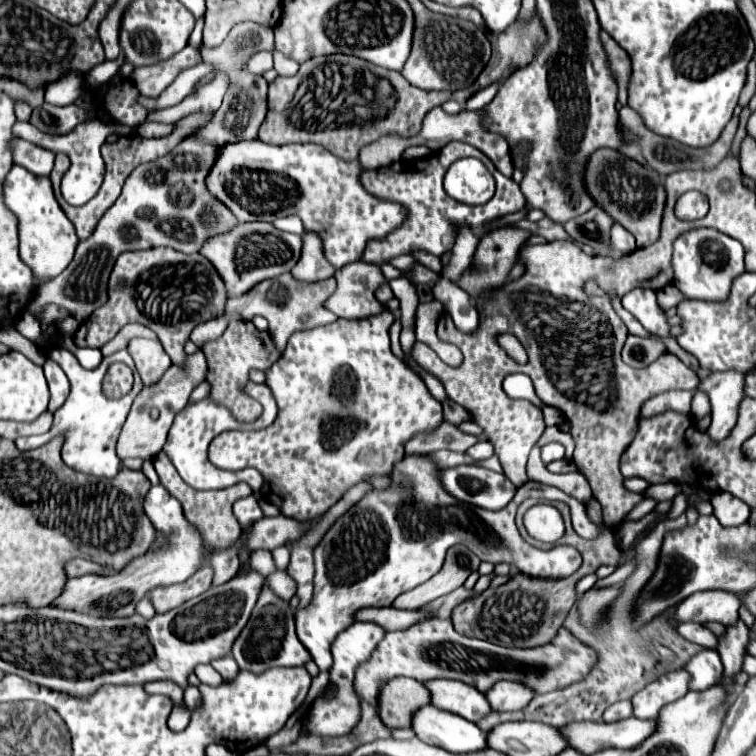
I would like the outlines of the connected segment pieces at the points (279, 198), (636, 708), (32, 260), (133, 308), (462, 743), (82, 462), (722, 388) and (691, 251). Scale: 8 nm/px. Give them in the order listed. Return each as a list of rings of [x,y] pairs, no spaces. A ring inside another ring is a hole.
[[[245,139],[219,147],[217,161],[211,167],[205,185],[211,197],[217,197],[217,201],[221,201],[239,221],[275,221],[279,217],[299,215],[307,231],[319,233],[323,237],[325,257],[329,259],[329,263],[335,269],[341,269],[347,263],[361,259],[369,239],[385,237],[405,219],[405,209],[401,209],[401,205],[381,201],[369,195],[359,183],[359,173],[361,173],[359,161],[347,163],[343,159],[337,159],[321,145],[293,143],[293,145],[277,147],[263,143],[259,139],[249,139],[249,141]]]
[[[685,669],[671,671],[649,683],[637,695],[633,695],[633,717],[655,719],[659,709],[671,701],[677,701],[689,693],[691,675]]]
[[[13,165],[5,179],[5,205],[17,215],[19,219],[19,253],[23,263],[31,269],[37,281],[55,279],[75,255],[79,245],[79,237],[75,233],[73,223],[67,219],[63,209],[59,207],[49,177],[37,177],[27,169]]]
[[[171,247],[123,252],[115,262],[108,285],[107,303],[97,307],[75,335],[79,347],[101,349],[125,323],[137,321],[157,333],[171,359],[181,359],[183,363],[183,345],[189,339],[189,333],[199,323],[219,317],[227,301],[225,283],[211,261],[201,253],[185,255]],[[119,281],[125,281],[127,287],[121,289]]]
[[[435,705],[419,707],[411,717],[411,729],[427,745],[441,747],[449,753],[471,753],[485,749],[485,733],[475,723],[465,721]]]
[[[55,347],[49,357],[53,361],[57,361],[61,365],[61,369],[65,371],[65,375],[69,377],[71,381],[71,393],[67,397],[67,401],[55,411],[55,417],[53,417],[53,427],[43,433],[43,435],[33,435],[33,437],[19,437],[15,443],[19,447],[19,451],[29,451],[29,449],[37,449],[45,443],[49,443],[53,437],[61,435],[63,437],[63,449],[61,449],[61,457],[63,461],[79,471],[79,473],[85,473],[85,475],[93,475],[93,477],[115,477],[119,467],[121,467],[121,461],[115,453],[115,445],[117,445],[117,439],[119,439],[119,433],[121,433],[121,427],[129,415],[129,409],[131,409],[131,403],[133,399],[137,397],[137,393],[141,391],[141,379],[133,367],[133,359],[129,357],[127,349],[123,351],[117,351],[115,355],[111,357],[105,357],[101,361],[101,365],[97,369],[83,369],[77,361],[77,357],[73,353],[69,353],[67,349],[63,347]],[[115,361],[121,361],[125,365],[131,365],[133,367],[133,375],[135,375],[135,383],[133,383],[133,389],[121,397],[121,399],[107,399],[101,391],[101,383],[103,383],[103,375],[107,371],[107,367]]]
[[[711,373],[709,377],[701,379],[697,387],[697,391],[709,397],[713,415],[709,435],[715,441],[725,439],[725,435],[729,435],[729,429],[733,429],[737,421],[737,405],[745,397],[741,389],[743,379],[745,379],[743,373]]]
[[[709,227],[691,229],[687,233],[681,233],[681,237],[673,243],[673,259],[671,259],[673,271],[675,271],[675,287],[689,299],[705,299],[705,301],[723,301],[729,297],[731,283],[735,277],[739,277],[745,271],[743,263],[743,245]]]

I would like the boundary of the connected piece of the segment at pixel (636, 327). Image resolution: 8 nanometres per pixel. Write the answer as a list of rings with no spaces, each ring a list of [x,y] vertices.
[[[611,297],[611,303],[613,303],[613,309],[615,313],[621,317],[621,320],[625,323],[628,332],[633,335],[641,337],[649,337],[650,334],[644,329],[644,327],[621,305],[621,299],[619,297]]]

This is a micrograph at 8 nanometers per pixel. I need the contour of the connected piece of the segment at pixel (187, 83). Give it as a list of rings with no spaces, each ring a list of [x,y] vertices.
[[[201,63],[201,65],[195,65],[191,69],[185,69],[177,75],[177,79],[157,97],[157,99],[149,99],[149,97],[141,97],[139,103],[145,107],[145,109],[165,109],[165,107],[173,107],[177,103],[181,103],[191,91],[193,91],[193,85],[205,77],[205,73],[211,73],[215,71],[213,65],[209,63]]]

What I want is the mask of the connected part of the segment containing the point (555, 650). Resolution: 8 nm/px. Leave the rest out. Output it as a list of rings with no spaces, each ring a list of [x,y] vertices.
[[[429,619],[403,631],[387,631],[379,645],[373,649],[369,661],[357,667],[355,691],[367,703],[377,707],[377,689],[381,689],[389,677],[405,675],[417,681],[457,679],[473,685],[479,691],[489,689],[489,685],[495,685],[501,679],[525,681],[525,685],[533,685],[537,693],[545,693],[549,689],[559,689],[571,685],[573,681],[581,681],[581,677],[589,673],[589,667],[593,667],[595,661],[595,651],[571,637],[571,633],[565,629],[561,629],[557,637],[549,641],[549,645],[541,645],[537,649],[509,649],[481,639],[463,637],[453,629],[449,619]]]

